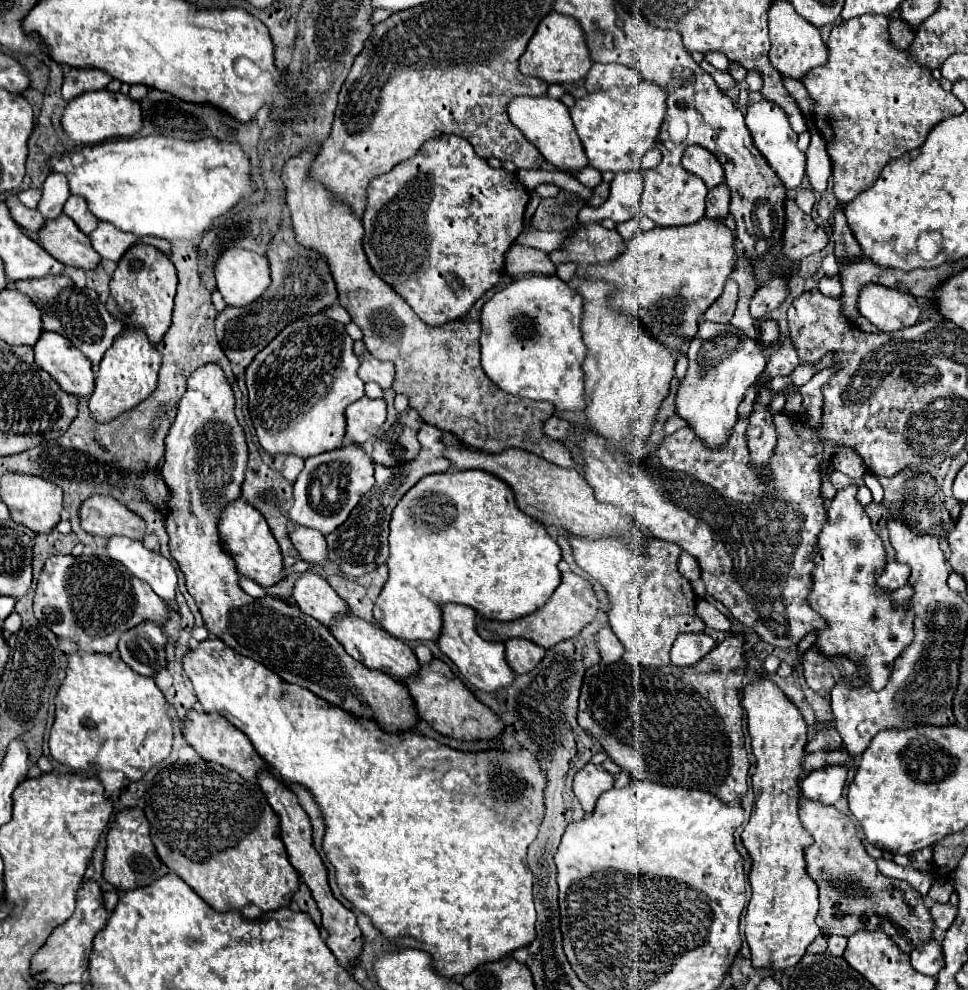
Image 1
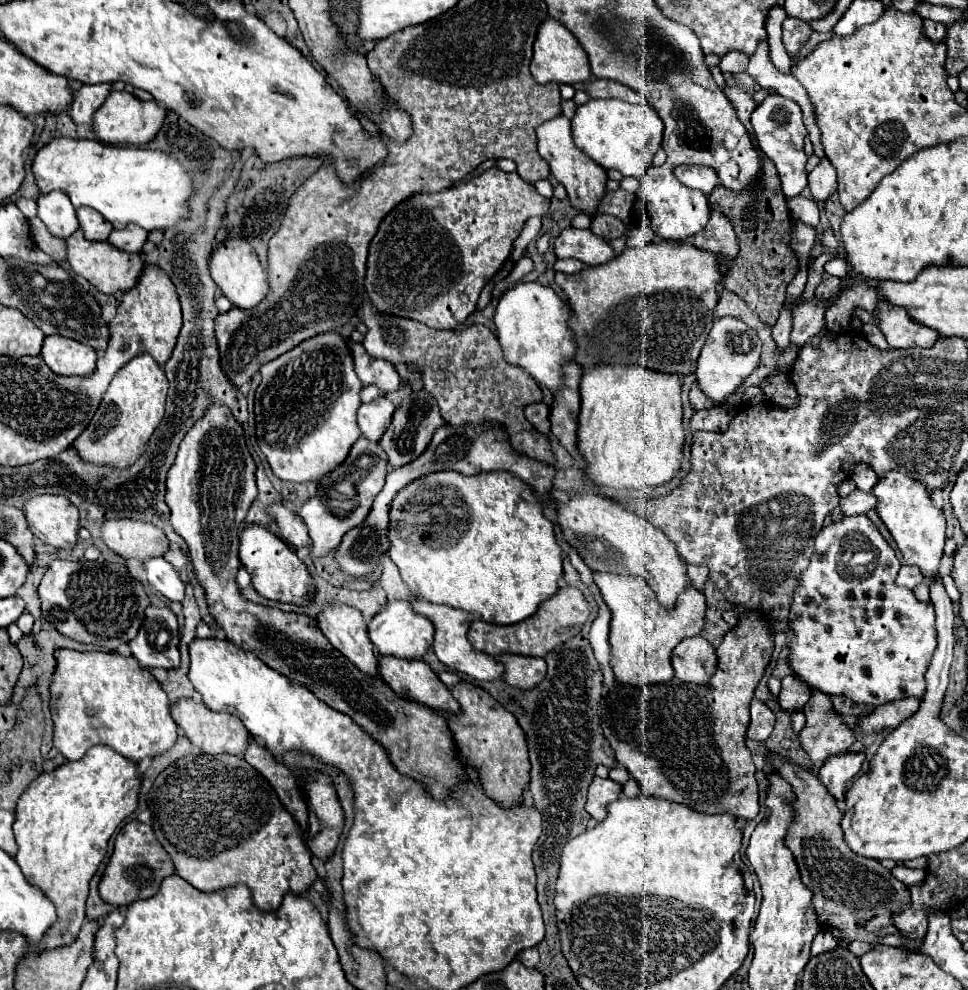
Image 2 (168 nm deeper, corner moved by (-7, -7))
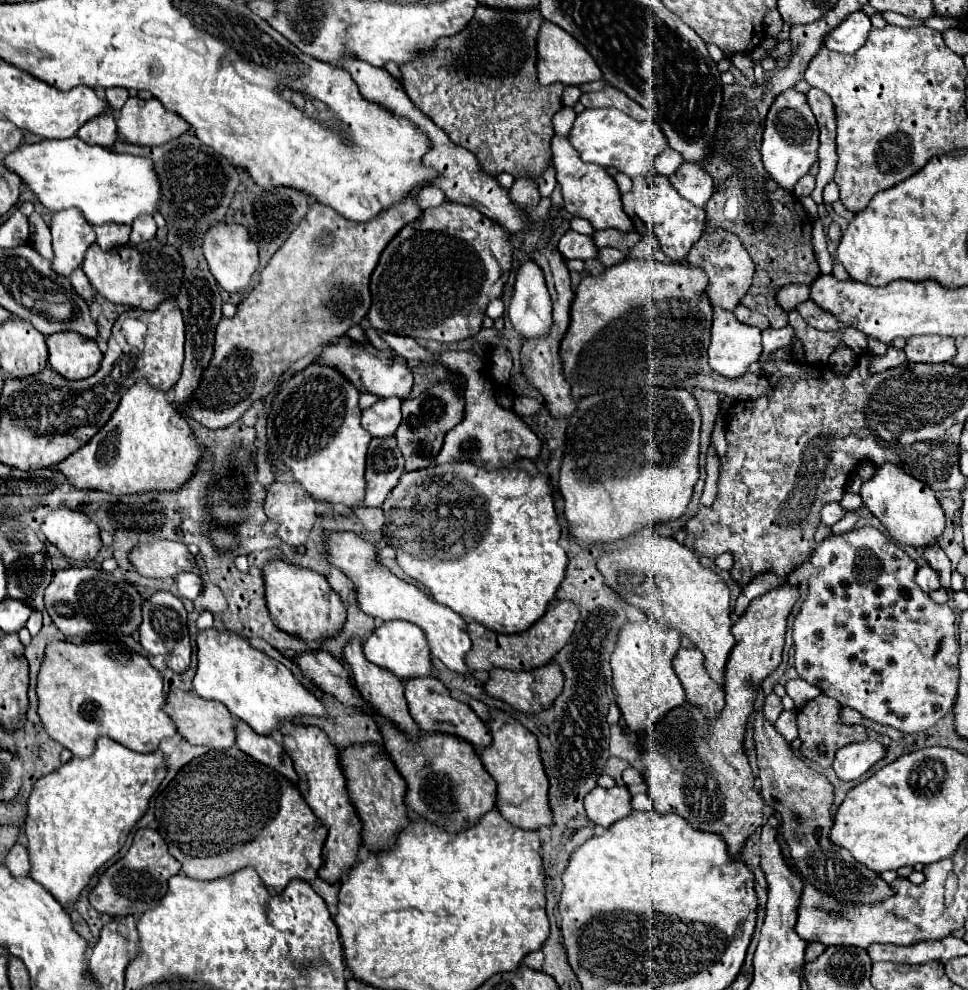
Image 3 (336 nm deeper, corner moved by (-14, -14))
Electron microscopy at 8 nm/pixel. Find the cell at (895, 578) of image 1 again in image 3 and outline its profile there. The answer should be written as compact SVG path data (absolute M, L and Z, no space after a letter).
M924 565L916 573L916 583L920 585L920 589L924 593L932 593L932 591L940 589L940 575L936 575L936 571L932 571L932 567Z

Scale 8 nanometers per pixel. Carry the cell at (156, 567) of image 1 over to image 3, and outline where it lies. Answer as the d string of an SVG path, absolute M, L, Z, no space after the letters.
M182 573L176 577L176 583L178 583L180 597L186 597L190 601L194 601L200 595L200 591L204 589L204 581L196 573Z

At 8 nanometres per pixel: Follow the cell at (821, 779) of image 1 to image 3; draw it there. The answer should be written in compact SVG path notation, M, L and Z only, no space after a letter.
M864 739L838 749L832 767L838 779L856 781L882 757L886 757L886 745L874 739Z

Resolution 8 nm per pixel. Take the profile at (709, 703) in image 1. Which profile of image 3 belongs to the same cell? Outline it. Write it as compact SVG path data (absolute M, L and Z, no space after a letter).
M782 585L776 587L760 597L756 597L748 609L740 615L740 619L732 625L732 635L736 637L736 647L730 653L728 659L728 671L725 671L724 690L726 692L726 707L720 711L718 719L708 721L700 709L692 707L690 703L684 703L676 709L672 709L650 733L640 733L638 739L646 751L644 763L646 763L646 779L648 779L648 793L656 805L658 813L676 813L682 819L686 819L694 829L718 833L732 857L736 857L748 839L760 825L762 825L762 797L756 787L756 779L752 775L750 763L744 755L742 739L744 729L748 723L748 717L752 713L754 705L754 689L748 683L756 683L760 687L762 679L768 677L776 667L780 665L782 647L784 647L784 633L786 633L786 621L794 607L794 603L800 597L798 585Z

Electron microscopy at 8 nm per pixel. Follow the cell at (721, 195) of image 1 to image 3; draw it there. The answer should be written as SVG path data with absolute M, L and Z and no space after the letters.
M716 229L712 233L706 233L698 239L696 245L692 245L690 253L686 255L686 263L692 267L700 267L708 275L708 287L706 295L714 307L734 311L736 305L740 303L742 295L748 291L752 285L752 275L754 275L754 263L746 249L742 247L740 239L724 229Z

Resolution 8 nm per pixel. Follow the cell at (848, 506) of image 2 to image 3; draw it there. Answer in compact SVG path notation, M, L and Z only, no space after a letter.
M828 503L822 507L820 515L822 515L822 523L824 525L834 525L838 519L842 519L846 513L846 509L842 509L838 503Z

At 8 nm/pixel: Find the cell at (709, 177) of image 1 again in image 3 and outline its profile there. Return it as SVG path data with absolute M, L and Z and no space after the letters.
M682 163L678 171L668 179L674 189L696 207L704 207L714 191L712 177L696 163Z

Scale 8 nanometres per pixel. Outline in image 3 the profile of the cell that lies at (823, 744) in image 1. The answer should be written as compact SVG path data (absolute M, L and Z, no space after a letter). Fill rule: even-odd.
M824 693L818 695L816 699L804 703L800 709L796 709L796 721L798 721L800 741L802 741L800 753L802 753L806 759L818 763L820 767L830 767L830 765L832 765L832 759L834 759L834 753L836 753L840 747L844 747L844 745L848 745L848 743L854 743L854 741L864 741L864 739L868 737L868 735L866 735L866 729L864 729L862 725L852 725L852 727L844 725L844 723L840 721L840 717L838 717L838 711L840 711L840 703L836 703L836 699L832 699L832 697L824 695ZM822 741L828 745L828 755L824 755L824 757L822 757L822 755L818 753L818 749L816 749L816 745L822 743Z

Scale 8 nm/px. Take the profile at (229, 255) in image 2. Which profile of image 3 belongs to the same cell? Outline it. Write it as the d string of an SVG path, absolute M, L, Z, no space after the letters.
M216 221L212 223L212 229L206 231L204 243L202 243L204 257L210 265L210 273L218 281L218 285L228 291L228 293L242 293L250 281L252 273L258 267L258 247L250 239L248 229L244 225L230 225L226 221Z

